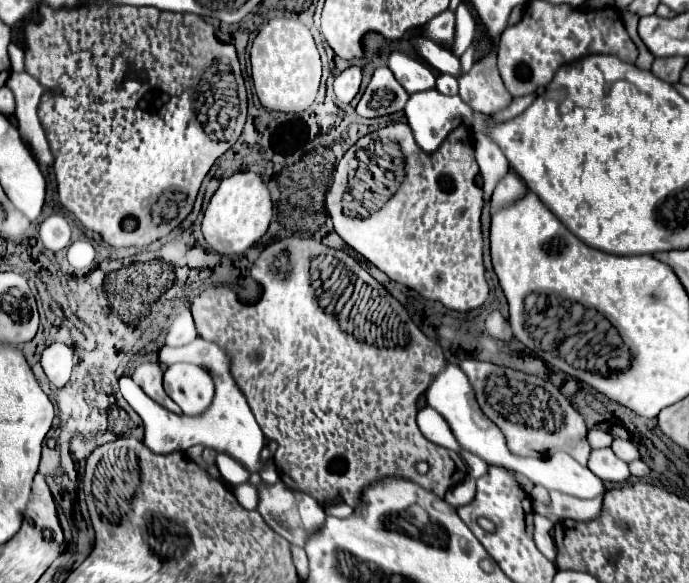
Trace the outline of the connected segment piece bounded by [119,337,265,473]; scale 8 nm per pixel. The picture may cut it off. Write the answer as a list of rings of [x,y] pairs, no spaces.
[[[201,337],[195,339],[195,343],[185,345],[185,347],[163,347],[169,349],[169,353],[177,353],[179,361],[189,361],[195,363],[199,367],[203,367],[211,377],[215,386],[215,393],[211,403],[211,407],[199,415],[199,417],[189,417],[189,415],[175,415],[171,411],[167,411],[165,407],[161,407],[159,403],[155,403],[151,397],[147,397],[143,393],[143,389],[139,385],[135,385],[129,377],[121,377],[119,385],[121,385],[121,395],[125,397],[125,401],[137,411],[137,415],[143,419],[145,425],[145,445],[157,453],[157,455],[169,455],[173,451],[181,451],[185,453],[191,445],[205,445],[217,451],[223,451],[231,457],[235,457],[237,461],[241,461],[251,473],[259,471],[263,467],[263,461],[259,457],[263,445],[265,445],[265,437],[261,427],[257,425],[245,395],[239,391],[237,383],[231,377],[229,365],[231,365],[231,357],[221,349],[221,347],[211,347],[211,343],[205,343]]]

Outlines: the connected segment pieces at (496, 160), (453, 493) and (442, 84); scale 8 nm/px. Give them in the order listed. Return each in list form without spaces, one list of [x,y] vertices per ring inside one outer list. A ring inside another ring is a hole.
[[[483,133],[473,135],[473,147],[475,147],[477,165],[483,175],[482,189],[485,193],[483,199],[487,203],[493,195],[497,181],[509,171],[509,163],[507,163],[507,157],[503,155],[503,151],[499,149],[499,145],[495,141],[489,141],[489,137]]]
[[[473,477],[461,481],[459,485],[455,485],[447,491],[447,503],[453,507],[461,507],[461,505],[469,503],[473,497],[475,497],[475,479]]]
[[[439,75],[439,77],[437,77],[437,89],[439,89],[441,93],[457,95],[458,88],[458,82],[455,77],[451,77],[451,75]]]

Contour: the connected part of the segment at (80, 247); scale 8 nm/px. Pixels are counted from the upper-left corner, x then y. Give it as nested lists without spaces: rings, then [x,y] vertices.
[[[83,239],[83,241],[75,241],[69,249],[67,249],[67,259],[75,269],[89,269],[93,267],[93,259],[95,259],[95,247],[91,245],[91,241]]]

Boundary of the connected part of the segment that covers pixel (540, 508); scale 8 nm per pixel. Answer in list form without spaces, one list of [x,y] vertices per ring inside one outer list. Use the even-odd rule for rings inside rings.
[[[549,491],[549,503],[539,503],[533,499],[533,511],[547,517],[553,523],[575,519],[575,521],[591,521],[597,519],[603,511],[603,497],[579,499],[567,493]]]

